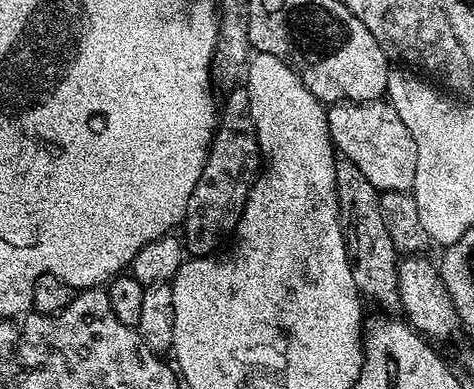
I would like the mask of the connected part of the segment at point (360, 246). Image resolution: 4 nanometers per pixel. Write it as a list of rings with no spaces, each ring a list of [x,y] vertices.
[[[339,158],[335,161],[335,193],[339,224],[343,227],[343,237],[347,247],[349,266],[353,282],[360,296],[376,304],[376,309],[387,314],[400,311],[399,302],[399,261],[401,256],[396,252],[389,233],[385,230],[379,205],[380,191],[353,166],[353,162]]]

